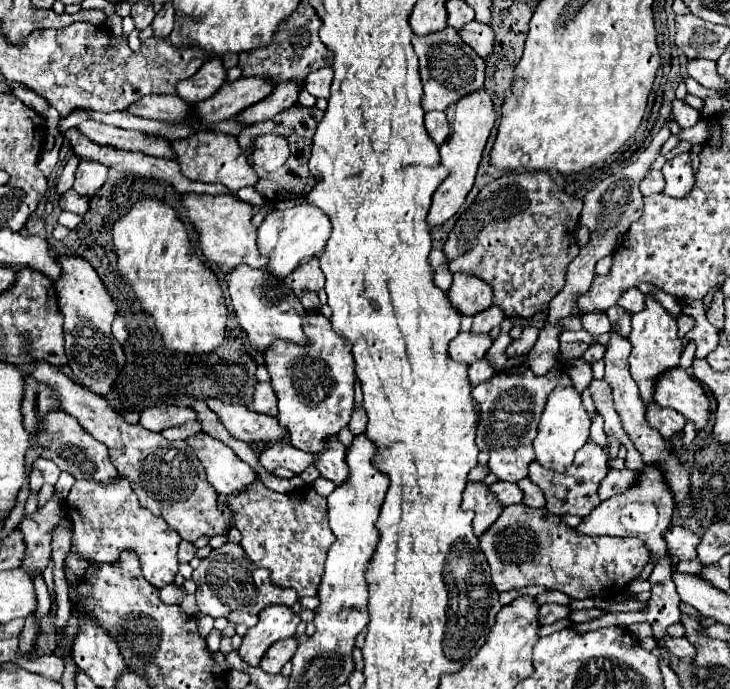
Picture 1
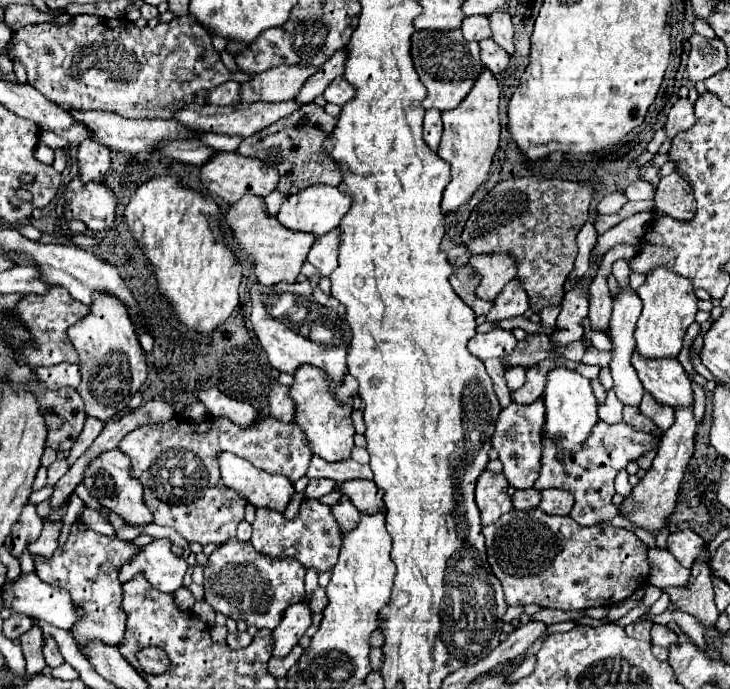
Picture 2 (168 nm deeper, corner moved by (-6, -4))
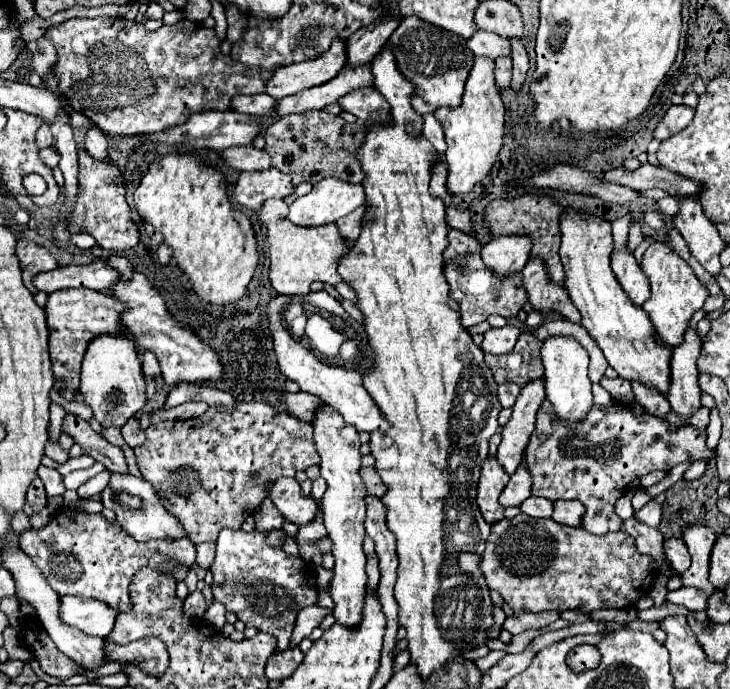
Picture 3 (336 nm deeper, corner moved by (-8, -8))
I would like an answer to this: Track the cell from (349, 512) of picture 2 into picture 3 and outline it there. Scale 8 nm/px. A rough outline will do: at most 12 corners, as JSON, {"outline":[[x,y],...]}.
{"outline":[[328,404],[314,442],[328,482],[334,618],[356,626],[366,594],[366,488],[356,428]]}

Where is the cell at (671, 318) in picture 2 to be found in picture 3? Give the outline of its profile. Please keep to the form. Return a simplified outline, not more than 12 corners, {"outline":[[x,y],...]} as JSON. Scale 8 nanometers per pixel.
{"outline":[[664,242],[642,256],[648,314],[660,346],[680,346],[708,298]]}

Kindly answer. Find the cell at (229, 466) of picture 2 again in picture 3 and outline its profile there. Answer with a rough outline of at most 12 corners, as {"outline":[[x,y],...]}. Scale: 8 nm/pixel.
{"outline":[[294,478],[264,484],[278,512],[298,526],[316,514]]}

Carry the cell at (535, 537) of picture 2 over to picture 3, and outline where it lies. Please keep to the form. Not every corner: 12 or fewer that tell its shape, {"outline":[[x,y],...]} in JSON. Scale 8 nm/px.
{"outline":[[522,512],[492,526],[514,614],[628,608],[658,574],[624,530]]}

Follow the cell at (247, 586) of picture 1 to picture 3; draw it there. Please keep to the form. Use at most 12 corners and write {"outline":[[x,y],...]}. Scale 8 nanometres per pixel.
{"outline":[[226,528],[216,540],[214,600],[286,650],[316,574]]}

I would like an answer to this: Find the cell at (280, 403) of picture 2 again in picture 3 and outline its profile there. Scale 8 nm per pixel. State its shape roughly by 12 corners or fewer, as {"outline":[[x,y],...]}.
{"outline":[[286,392],[292,416],[312,422],[320,398],[308,392]]}

